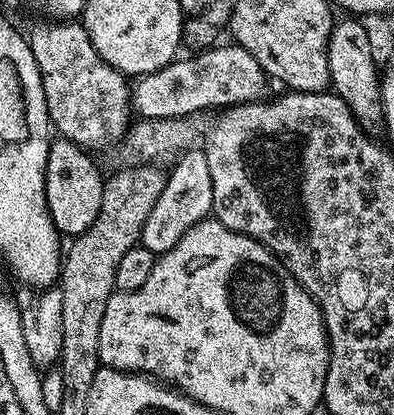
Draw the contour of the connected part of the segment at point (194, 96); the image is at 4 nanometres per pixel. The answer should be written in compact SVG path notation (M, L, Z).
M235 42L228 43L189 54L193 56L186 60L178 58L172 64L140 77L131 88L132 111L142 120L162 120L260 101L267 83L264 69L247 50Z

